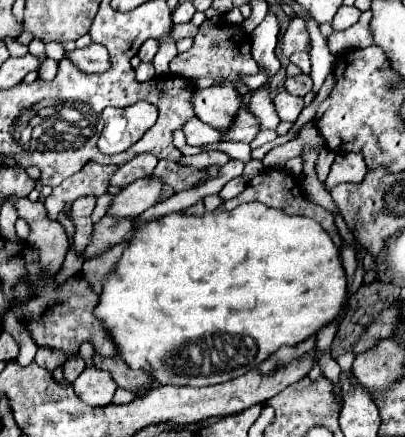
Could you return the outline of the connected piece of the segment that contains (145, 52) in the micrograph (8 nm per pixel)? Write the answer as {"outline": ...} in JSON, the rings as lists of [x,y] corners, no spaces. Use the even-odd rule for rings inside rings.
{"outline":[[[149,39],[149,41],[145,41],[145,43],[141,45],[141,49],[139,49],[137,55],[139,55],[139,59],[141,59],[142,62],[149,63],[157,51],[159,51],[159,43],[157,43],[155,39]]]}

